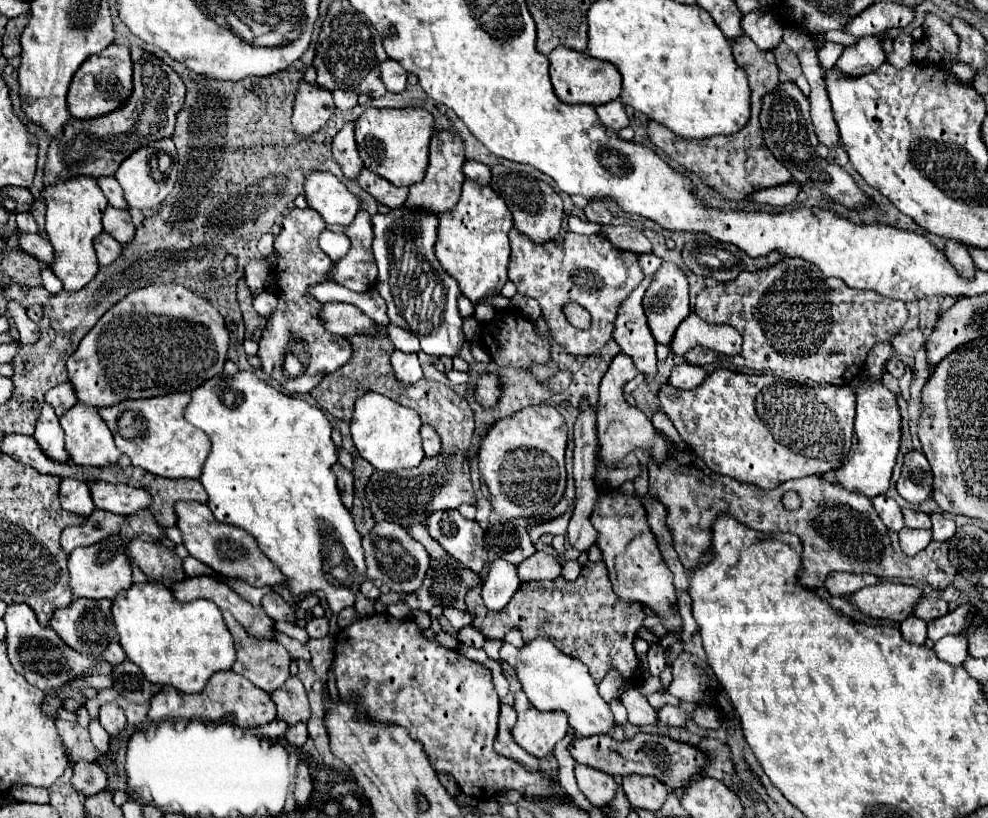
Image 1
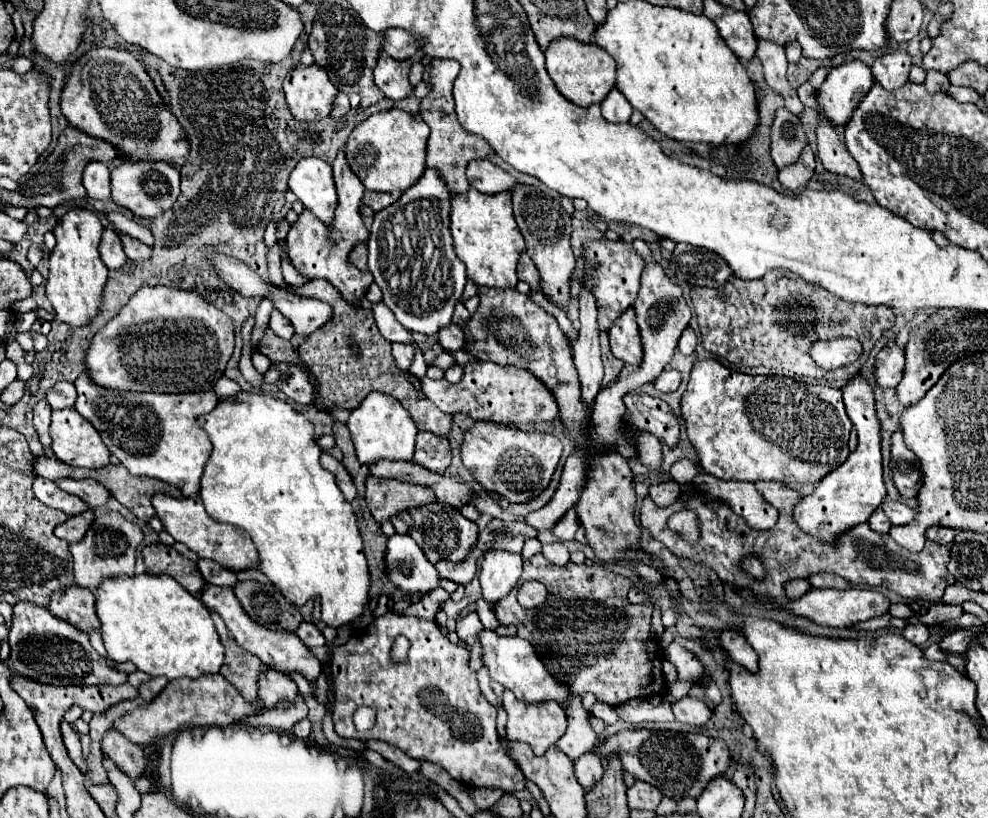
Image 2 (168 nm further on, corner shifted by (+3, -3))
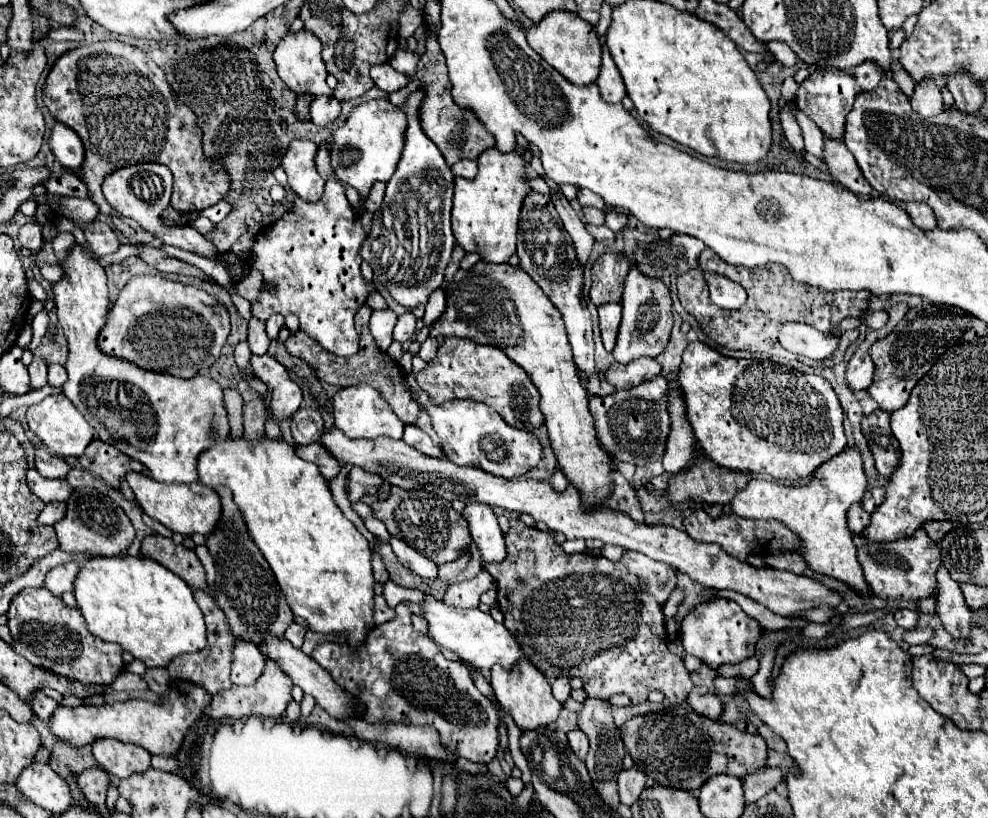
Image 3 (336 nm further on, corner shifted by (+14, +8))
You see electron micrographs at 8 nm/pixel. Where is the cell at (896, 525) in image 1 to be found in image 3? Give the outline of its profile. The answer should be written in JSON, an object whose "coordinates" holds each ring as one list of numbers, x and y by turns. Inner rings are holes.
{"coordinates":[[858,502,850,506,846,518,848,518,848,528,852,534,860,534,870,522,870,514,866,514]]}

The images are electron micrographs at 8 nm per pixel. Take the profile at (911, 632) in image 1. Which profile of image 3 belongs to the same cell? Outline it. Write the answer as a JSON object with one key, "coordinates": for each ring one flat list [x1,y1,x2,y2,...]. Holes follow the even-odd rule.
{"coordinates":[[898,610,894,614,894,618,896,618,898,626,906,628,906,630,916,628,916,624,918,624,918,612,912,612,912,610]]}

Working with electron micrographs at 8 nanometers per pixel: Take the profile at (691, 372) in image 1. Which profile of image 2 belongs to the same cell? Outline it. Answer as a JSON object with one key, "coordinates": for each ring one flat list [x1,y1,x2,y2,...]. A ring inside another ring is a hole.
{"coordinates":[[665,369,657,379,655,379,655,387,663,393,667,391,677,391,677,387,681,385,681,373,675,369]]}

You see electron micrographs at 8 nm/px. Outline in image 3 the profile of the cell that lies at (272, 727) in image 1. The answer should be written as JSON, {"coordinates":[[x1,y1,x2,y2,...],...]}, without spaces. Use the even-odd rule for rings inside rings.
{"coordinates":[[266,658,266,666,264,672,260,676,260,680,256,680,256,684,252,686,232,686,230,690,224,690,216,696,212,696,206,714,212,720,220,720,220,718,244,718,244,716,270,716,270,718,280,718,288,706,288,702,292,700,292,680,282,672,282,668,278,668,278,664,274,660]]}

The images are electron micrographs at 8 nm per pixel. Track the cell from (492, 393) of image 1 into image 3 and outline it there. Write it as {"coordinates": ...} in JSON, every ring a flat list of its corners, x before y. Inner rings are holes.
{"coordinates":[[456,336,444,338,438,346,436,358,428,362,422,372,416,374,416,380,420,388,424,388,424,392,428,392,428,396,436,404,454,398,468,398,468,400,472,398,476,402,484,402,490,408,494,408,508,426,534,432,544,424,544,416,538,408,540,396,536,386,518,364,514,364,504,352,500,352,500,348,476,344,474,340,464,340]]}

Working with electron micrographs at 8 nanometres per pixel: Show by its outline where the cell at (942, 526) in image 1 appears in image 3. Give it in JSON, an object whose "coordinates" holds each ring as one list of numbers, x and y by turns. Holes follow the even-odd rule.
{"coordinates":[[944,520,944,522,926,522,922,528,926,530,926,534,928,534,934,542,940,542,940,540,954,528,954,524,948,522,948,520]]}

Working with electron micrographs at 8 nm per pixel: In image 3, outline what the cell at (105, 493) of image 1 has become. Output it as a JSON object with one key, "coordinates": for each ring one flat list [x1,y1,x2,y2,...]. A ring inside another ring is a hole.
{"coordinates":[[36,448,36,456,34,456,34,464,36,470,44,476,44,478,66,478,70,466,64,462,64,458,50,454,44,448]]}

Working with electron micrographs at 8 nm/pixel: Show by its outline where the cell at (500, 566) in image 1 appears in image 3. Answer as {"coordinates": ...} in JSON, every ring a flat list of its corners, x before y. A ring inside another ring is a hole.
{"coordinates":[[466,504,462,516,468,522,472,540,482,552,484,562,500,562,506,556,504,534,498,526,498,520,486,504]]}

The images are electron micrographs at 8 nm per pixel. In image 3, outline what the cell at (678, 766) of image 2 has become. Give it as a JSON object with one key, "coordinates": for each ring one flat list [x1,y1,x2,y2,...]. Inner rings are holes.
{"coordinates":[[672,706,646,716,630,718,622,728,622,740,634,764,658,784,698,790,710,776,728,774,744,778,766,764,766,742,760,734,740,732,734,724,708,720,688,706]]}

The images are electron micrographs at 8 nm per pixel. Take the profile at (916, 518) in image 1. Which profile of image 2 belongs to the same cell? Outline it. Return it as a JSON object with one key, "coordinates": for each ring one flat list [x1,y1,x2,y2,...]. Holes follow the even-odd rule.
{"coordinates":[[883,501,881,507,883,507,883,511,887,513,887,517,893,525,907,525,917,515,917,511,913,507,905,505,901,501]]}

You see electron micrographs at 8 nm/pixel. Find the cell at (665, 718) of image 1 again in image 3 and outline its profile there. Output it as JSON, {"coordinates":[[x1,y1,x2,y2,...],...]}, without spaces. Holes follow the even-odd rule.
{"coordinates":[[694,686,686,702,688,702,698,714,708,716,708,718,712,718,712,720,720,718,722,712,724,712,724,704,720,702,718,694,712,692,712,690,708,690,708,688,704,688,704,686]]}

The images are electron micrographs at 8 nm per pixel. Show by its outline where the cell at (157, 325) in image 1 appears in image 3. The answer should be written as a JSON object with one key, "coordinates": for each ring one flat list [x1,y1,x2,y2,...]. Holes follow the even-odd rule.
{"coordinates":[[134,276,122,288,118,300,110,308,108,322,104,330,100,332,98,342,106,354,134,362,136,366,144,370,164,372,164,374,172,374,180,378,192,378,200,374,202,366,206,370,218,360,228,334,230,334,228,310,212,294,194,286,166,280,162,276]]}

